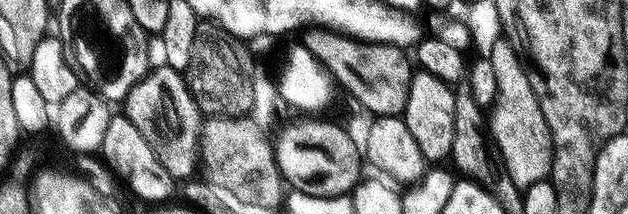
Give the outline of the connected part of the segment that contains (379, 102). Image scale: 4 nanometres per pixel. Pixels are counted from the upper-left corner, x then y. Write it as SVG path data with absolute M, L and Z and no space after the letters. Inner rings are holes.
M316 26L308 27L306 31L302 33L302 36L303 37L301 37L301 43L304 48L307 48L309 50L309 54L313 54L313 58L317 58L317 62L323 65L323 67L326 68L327 71L331 73L336 85L341 86L342 91L344 88L344 90L347 91L348 94L351 95L352 98L355 99L356 102L359 103L361 107L368 108L368 110L372 112L371 114L372 117L375 118L378 116L402 117L403 111L405 110L405 106L407 105L407 99L409 98L409 82L411 81L411 74L413 71L412 65L409 63L409 60L408 60L409 65L407 65L407 60L405 57L403 57L403 54L405 54L405 52L402 47L395 47L392 44L367 43L364 40L356 40L355 38L349 36L346 31L335 31L331 28Z

